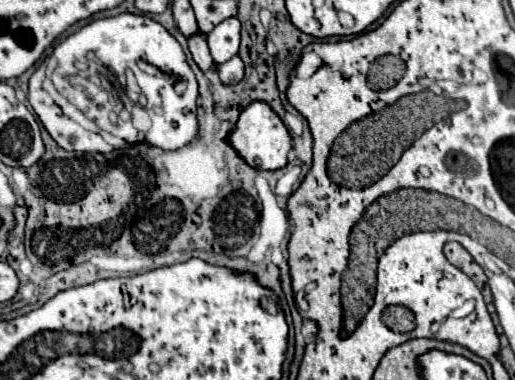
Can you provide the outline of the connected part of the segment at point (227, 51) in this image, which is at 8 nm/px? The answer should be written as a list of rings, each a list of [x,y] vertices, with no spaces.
[[[225,18],[221,24],[215,26],[215,30],[211,30],[207,34],[207,44],[211,50],[211,56],[217,64],[227,62],[231,56],[237,54],[239,50],[239,20],[233,18]]]

